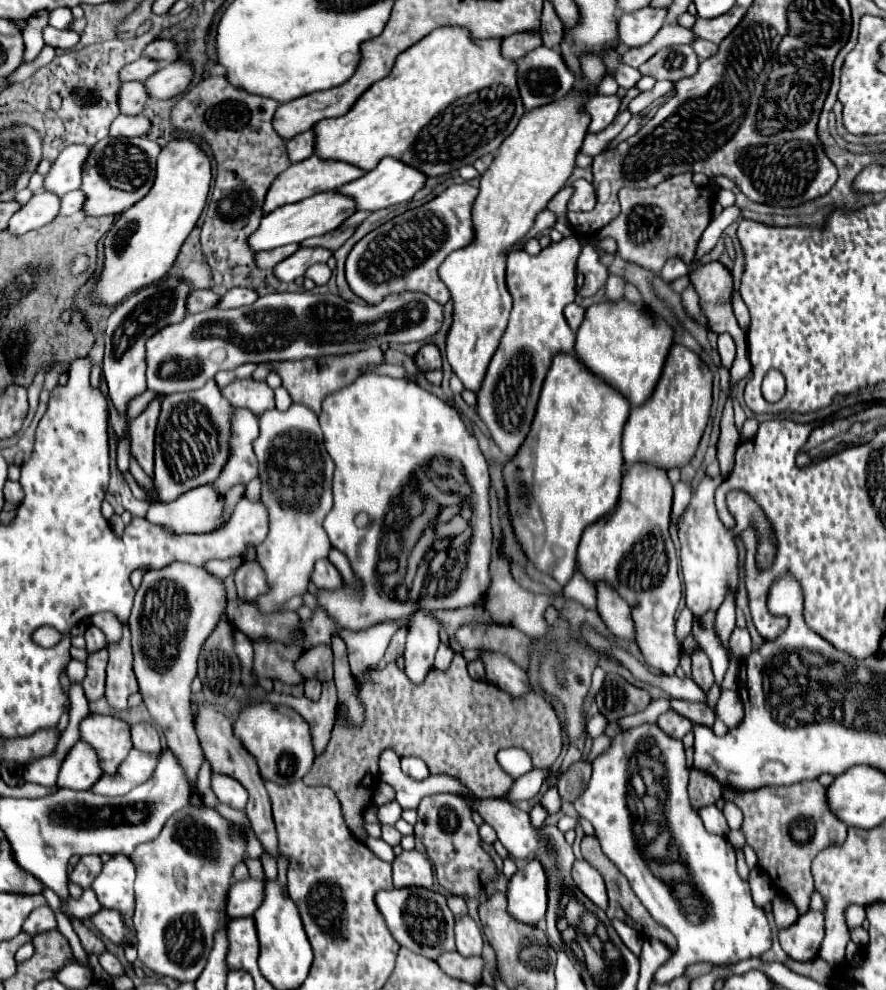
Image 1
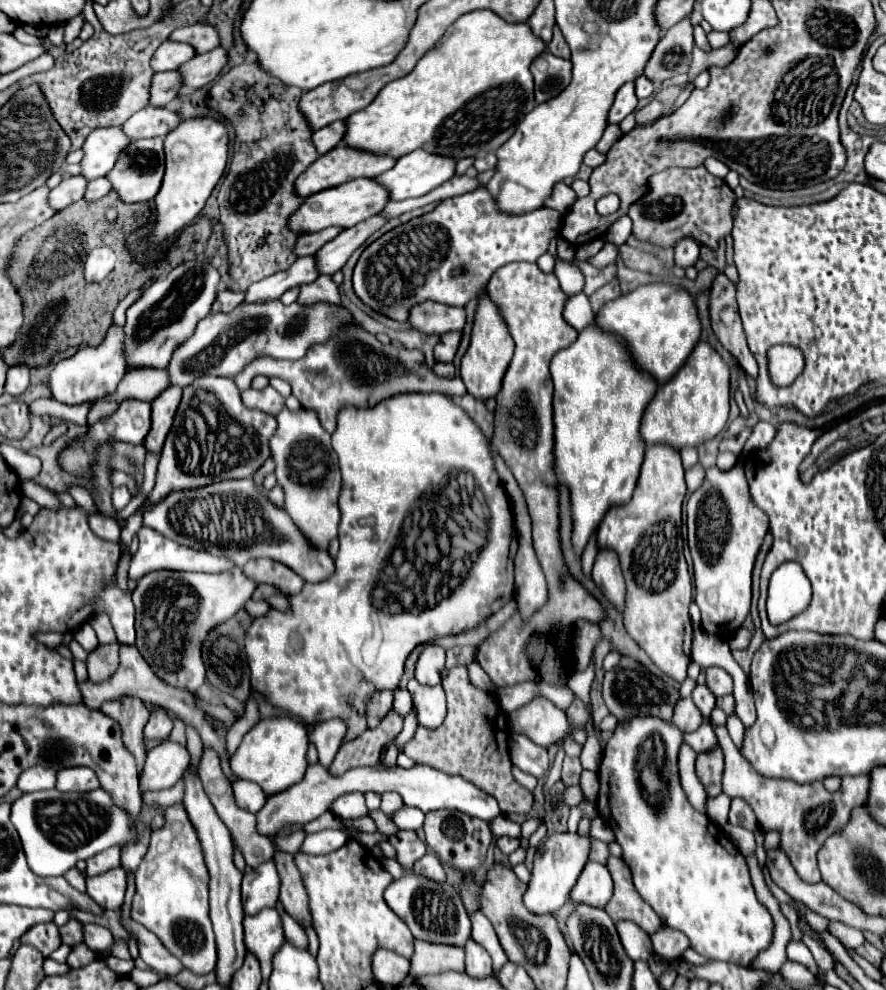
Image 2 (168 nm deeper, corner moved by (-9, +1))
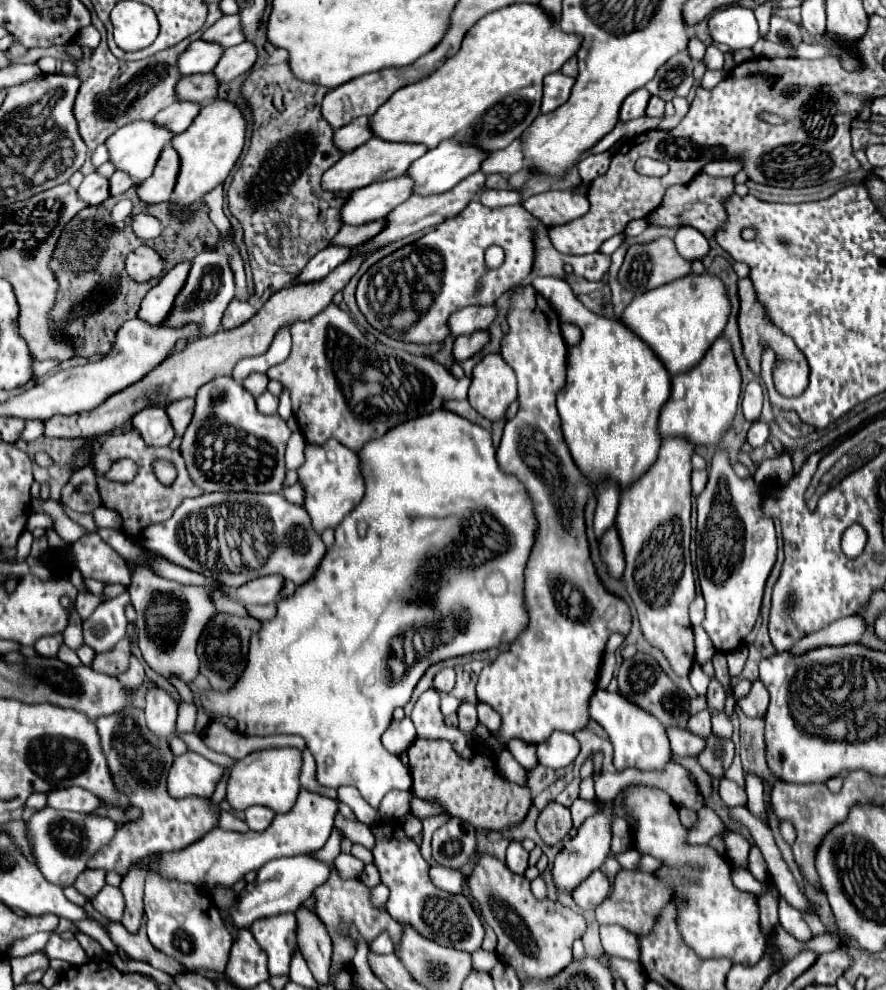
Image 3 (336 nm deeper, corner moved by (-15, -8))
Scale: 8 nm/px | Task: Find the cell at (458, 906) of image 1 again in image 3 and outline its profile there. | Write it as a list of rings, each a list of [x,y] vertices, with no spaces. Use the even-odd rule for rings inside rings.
[[[478,949],[474,955],[472,955],[472,967],[474,971],[488,971],[492,965],[496,965],[496,955],[490,953],[490,951],[484,951],[484,949]]]

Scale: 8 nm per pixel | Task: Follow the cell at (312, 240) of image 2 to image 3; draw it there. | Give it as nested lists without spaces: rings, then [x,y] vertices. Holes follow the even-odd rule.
[[[378,219],[378,221],[370,221],[368,225],[344,225],[340,229],[340,233],[336,233],[336,237],[332,239],[334,245],[348,245],[348,247],[358,247],[364,245],[366,241],[374,239],[382,229],[386,227],[386,219]]]

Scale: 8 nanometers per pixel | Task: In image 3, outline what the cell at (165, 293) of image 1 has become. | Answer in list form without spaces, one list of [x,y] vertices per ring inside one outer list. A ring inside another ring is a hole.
[[[204,251],[196,255],[196,259],[192,261],[188,281],[180,291],[180,297],[176,297],[174,313],[170,313],[170,317],[164,323],[184,325],[184,321],[200,321],[200,325],[204,325],[204,333],[212,335],[220,329],[220,319],[232,299],[234,299],[234,271],[230,267],[228,255],[224,251]]]

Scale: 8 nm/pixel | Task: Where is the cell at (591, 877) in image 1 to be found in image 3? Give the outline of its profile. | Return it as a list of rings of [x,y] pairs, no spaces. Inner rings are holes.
[[[596,869],[590,877],[586,877],[574,891],[572,891],[572,899],[574,903],[584,909],[584,911],[594,911],[608,895],[610,883],[606,879],[606,875]]]

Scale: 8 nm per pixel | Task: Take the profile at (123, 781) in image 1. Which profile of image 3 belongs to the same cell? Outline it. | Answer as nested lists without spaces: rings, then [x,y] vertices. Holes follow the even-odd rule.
[[[188,751],[176,757],[168,773],[168,793],[176,799],[212,797],[218,781],[224,777],[224,767],[210,763],[202,755]]]

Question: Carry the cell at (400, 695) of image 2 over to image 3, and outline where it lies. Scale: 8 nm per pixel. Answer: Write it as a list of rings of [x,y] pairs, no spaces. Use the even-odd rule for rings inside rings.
[[[404,717],[402,721],[392,721],[390,729],[382,735],[384,747],[396,757],[400,757],[400,753],[406,751],[414,743],[414,739],[416,739],[416,729],[410,717]]]

